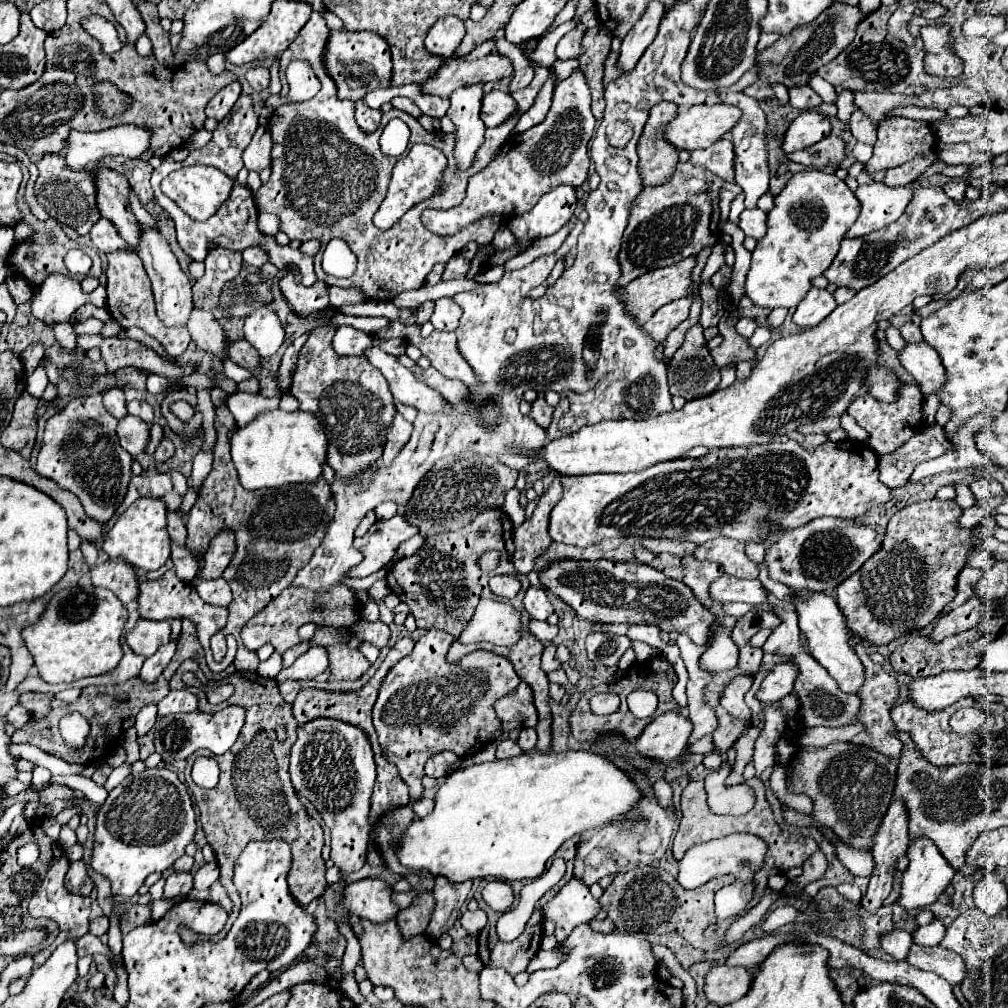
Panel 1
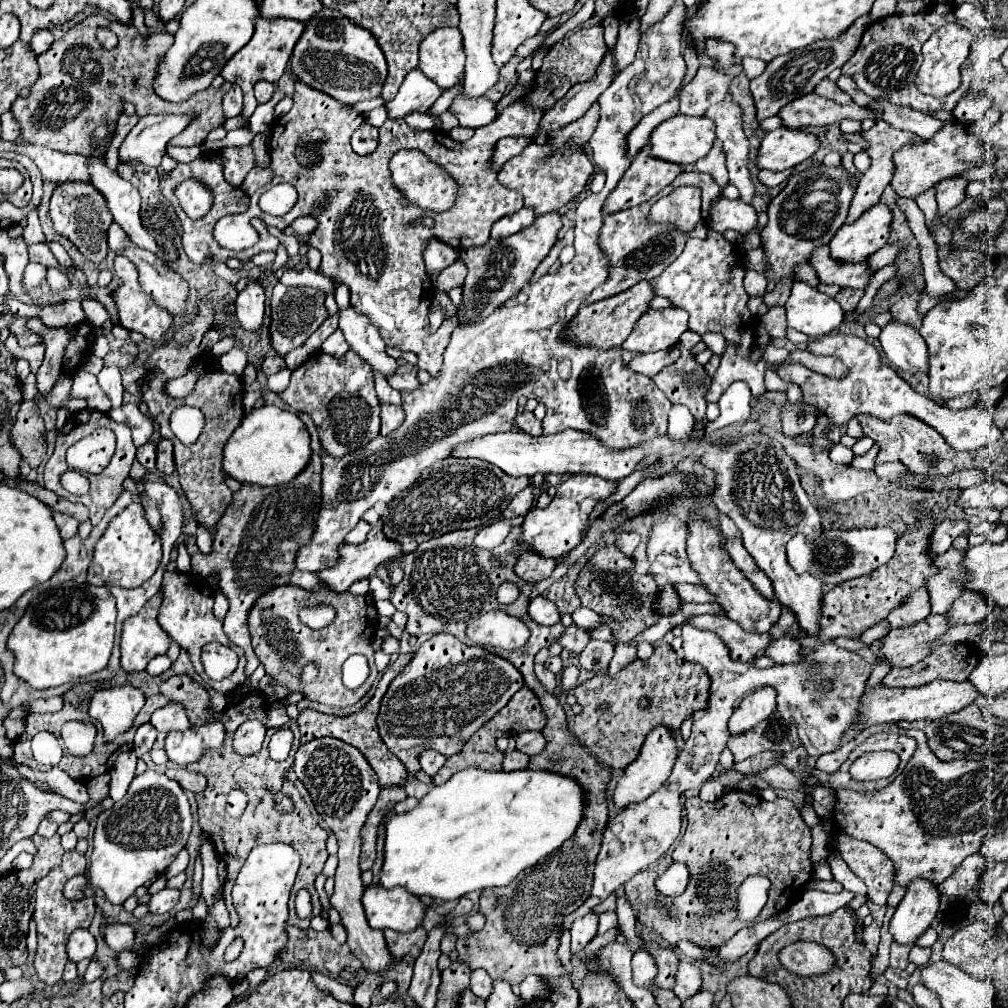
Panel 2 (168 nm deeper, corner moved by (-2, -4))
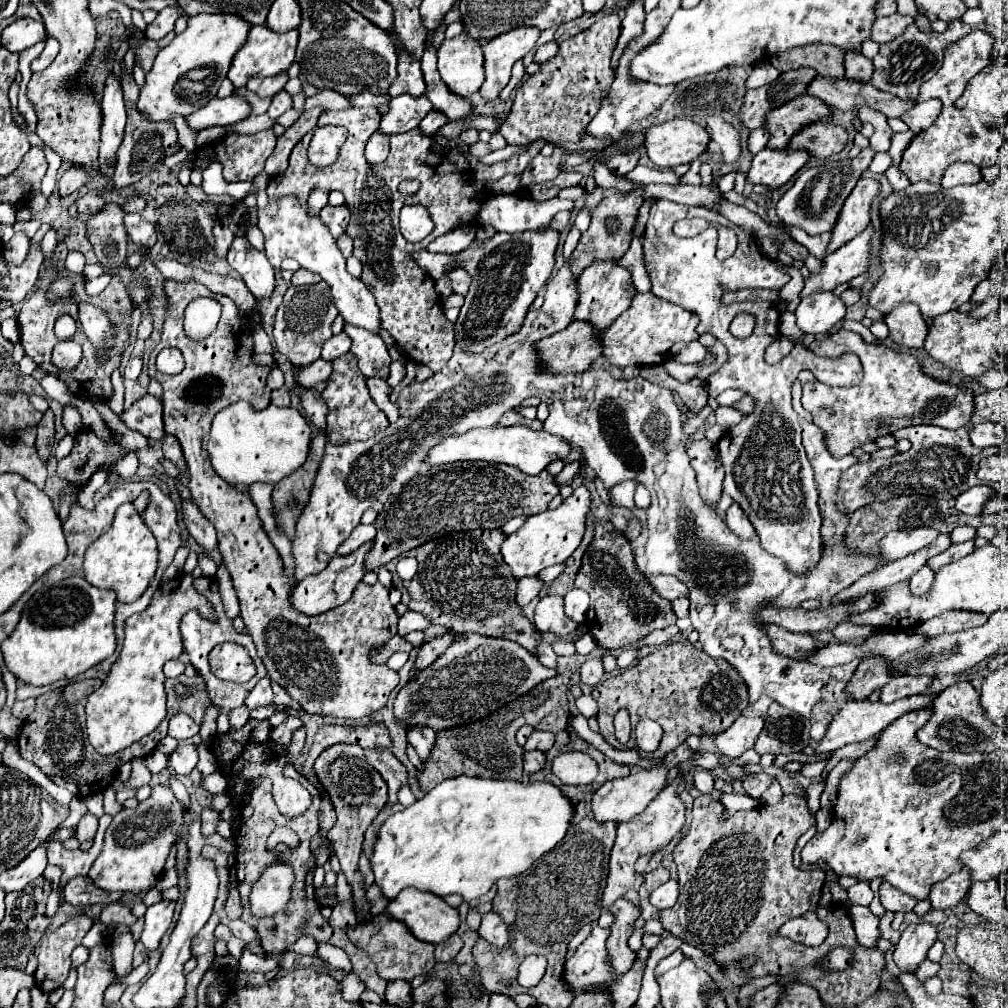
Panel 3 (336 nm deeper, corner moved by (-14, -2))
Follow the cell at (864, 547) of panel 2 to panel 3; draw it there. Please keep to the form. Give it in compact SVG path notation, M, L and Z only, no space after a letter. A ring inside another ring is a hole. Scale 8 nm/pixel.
M919 527L913 531L893 531L887 533L881 541L879 541L879 555L883 555L883 563L887 561L895 561L901 559L913 551L919 551L923 547L927 547L929 543L933 543L937 539L939 531L931 529L931 527Z

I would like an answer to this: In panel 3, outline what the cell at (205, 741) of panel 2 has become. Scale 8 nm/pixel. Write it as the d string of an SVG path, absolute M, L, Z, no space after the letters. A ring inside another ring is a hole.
M189 743L177 747L177 751L171 753L169 765L177 775L189 775L197 765L197 749Z

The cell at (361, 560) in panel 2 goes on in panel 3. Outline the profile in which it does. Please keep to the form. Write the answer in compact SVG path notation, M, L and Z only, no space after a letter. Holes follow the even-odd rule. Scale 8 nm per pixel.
M365 543L363 547L359 547L359 551L347 555L347 557L335 557L335 559L331 559L329 565L321 573L305 577L303 581L299 581L291 589L291 599L289 599L291 605L299 613L313 617L313 615L321 615L321 613L325 613L325 611L329 611L333 607L343 605L345 601L349 601L351 595L353 595L353 591L355 591L355 587L357 587L357 583L365 575L365 571L363 571L363 559L365 559L365 555L369 551L369 545L371 543Z

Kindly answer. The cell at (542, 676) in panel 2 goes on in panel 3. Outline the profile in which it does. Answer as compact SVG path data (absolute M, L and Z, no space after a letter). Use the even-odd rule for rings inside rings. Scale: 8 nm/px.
M539 643L541 647L539 647L539 651L537 651L537 657L539 657L539 661L541 663L545 663L547 667L557 667L557 655L555 655L555 651L553 651L553 647L549 645L549 643Z

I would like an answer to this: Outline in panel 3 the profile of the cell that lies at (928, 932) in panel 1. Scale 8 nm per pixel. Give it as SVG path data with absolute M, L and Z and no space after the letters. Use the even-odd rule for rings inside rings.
M925 959L925 961L921 963L921 967L919 967L919 971L915 973L915 977L917 977L921 983L925 983L929 977L937 975L937 971L939 971L939 965L933 963L933 961L929 961L929 959Z

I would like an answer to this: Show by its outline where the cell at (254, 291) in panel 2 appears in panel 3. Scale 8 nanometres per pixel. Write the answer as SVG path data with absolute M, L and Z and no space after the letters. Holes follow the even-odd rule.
M235 237L227 251L229 265L241 275L257 299L267 299L273 293L275 277L267 255L255 249L245 237Z

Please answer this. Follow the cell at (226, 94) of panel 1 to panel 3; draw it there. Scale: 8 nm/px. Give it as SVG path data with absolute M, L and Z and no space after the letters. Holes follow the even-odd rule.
M279 73L279 75L275 75L275 77L265 77L265 79L257 79L257 77L255 77L255 79L251 79L251 81L247 83L247 89L259 93L261 97L269 97L269 95L279 93L279 91L285 87L287 81L289 81L287 73Z

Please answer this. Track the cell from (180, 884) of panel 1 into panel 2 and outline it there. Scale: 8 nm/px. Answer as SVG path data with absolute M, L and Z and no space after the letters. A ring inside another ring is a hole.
M165 887L163 891L159 891L159 893L155 893L155 895L151 897L151 901L149 901L149 911L155 913L155 915L165 915L165 913L169 913L169 911L179 903L179 895L181 895L179 889L169 889L169 887Z

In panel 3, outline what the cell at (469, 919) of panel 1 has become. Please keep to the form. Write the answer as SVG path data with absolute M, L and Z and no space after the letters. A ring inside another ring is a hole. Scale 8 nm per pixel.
M453 935L447 943L437 945L435 957L437 957L437 961L451 961L451 959L455 959L455 955L461 951L461 947L463 947L461 937L459 937L459 935Z

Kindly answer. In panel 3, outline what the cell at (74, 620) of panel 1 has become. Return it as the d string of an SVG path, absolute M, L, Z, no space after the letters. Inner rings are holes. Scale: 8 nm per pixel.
M73 575L53 585L43 585L25 603L15 631L1 643L5 665L21 683L29 685L49 685L59 679L75 679L77 675L85 673L87 669L95 667L97 663L115 653L117 641L115 641L113 617L115 617L115 595L111 595L111 591L91 587L83 577Z

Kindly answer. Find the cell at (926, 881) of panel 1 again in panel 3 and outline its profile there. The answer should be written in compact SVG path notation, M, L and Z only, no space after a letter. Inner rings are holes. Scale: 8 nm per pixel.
M917 921L909 925L903 933L899 943L893 951L895 965L905 973L915 973L921 961L927 957L929 947L937 941L935 927L927 925L925 921Z

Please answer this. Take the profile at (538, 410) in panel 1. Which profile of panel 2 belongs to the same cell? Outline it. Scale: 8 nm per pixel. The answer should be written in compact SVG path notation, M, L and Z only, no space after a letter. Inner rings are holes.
M521 411L517 415L517 425L519 425L519 429L523 429L531 435L541 435L543 433L543 423L533 415L533 411Z

